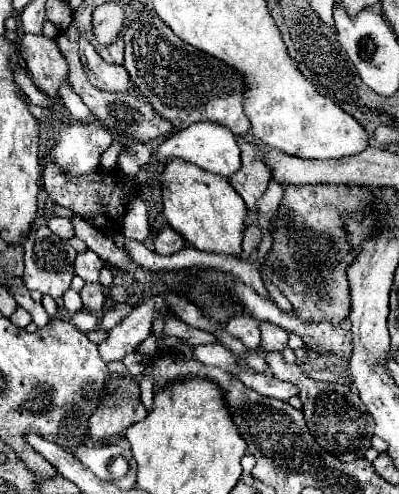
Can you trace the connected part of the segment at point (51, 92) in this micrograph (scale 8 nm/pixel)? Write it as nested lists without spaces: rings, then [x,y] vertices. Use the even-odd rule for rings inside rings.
[[[23,35],[19,55],[37,89],[49,97],[59,97],[57,89],[61,81],[67,81],[67,63],[57,43],[45,35]]]

